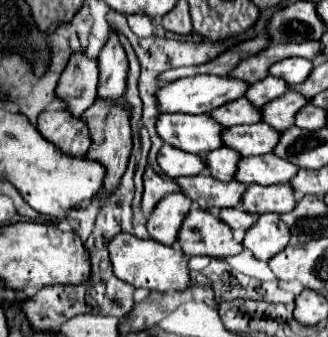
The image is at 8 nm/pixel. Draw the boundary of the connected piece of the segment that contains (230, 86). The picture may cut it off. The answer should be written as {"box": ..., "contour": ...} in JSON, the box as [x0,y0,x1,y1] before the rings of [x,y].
{"box":[156,76,248,114],"contour":[[[190,76],[190,78],[180,78],[174,80],[170,84],[164,84],[162,88],[156,90],[156,104],[158,104],[158,112],[160,114],[168,114],[168,112],[184,112],[184,114],[206,114],[214,108],[218,108],[220,104],[232,102],[236,98],[242,98],[246,92],[248,84],[234,80],[234,78],[222,78],[222,76]]]}

